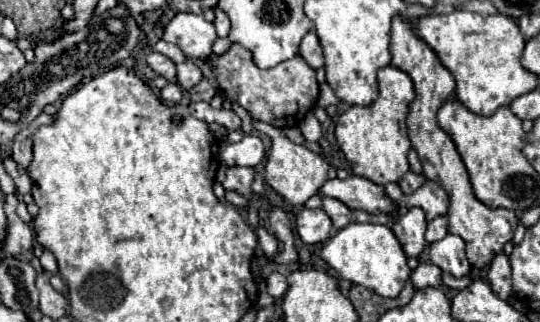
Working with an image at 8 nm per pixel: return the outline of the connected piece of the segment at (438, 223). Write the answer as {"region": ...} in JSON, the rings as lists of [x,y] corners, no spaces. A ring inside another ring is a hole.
{"region":[[[435,217],[427,223],[427,233],[425,233],[425,241],[433,243],[439,241],[447,235],[447,219],[445,217]]]}

